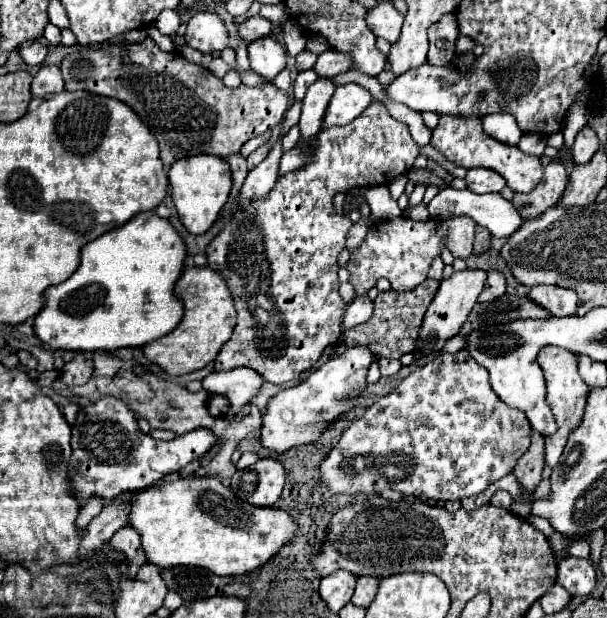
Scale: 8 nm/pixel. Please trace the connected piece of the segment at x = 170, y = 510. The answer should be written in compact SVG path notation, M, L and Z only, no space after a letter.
M182 477L178 481L162 481L162 485L152 485L148 489L136 491L130 499L130 505L128 525L132 525L140 533L146 561L156 565L158 569L190 565L208 569L220 577L244 575L264 565L296 533L296 523L286 511L274 507L254 507L234 497L234 493L216 477Z

